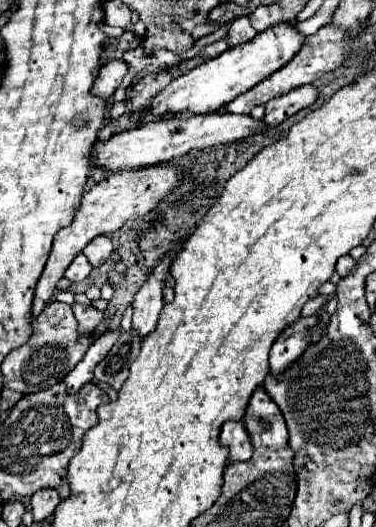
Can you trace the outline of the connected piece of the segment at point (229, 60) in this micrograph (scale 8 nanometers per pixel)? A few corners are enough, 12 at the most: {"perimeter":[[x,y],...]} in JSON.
{"perimeter":[[284,22],[174,78],[154,116],[212,114],[304,44]]}

